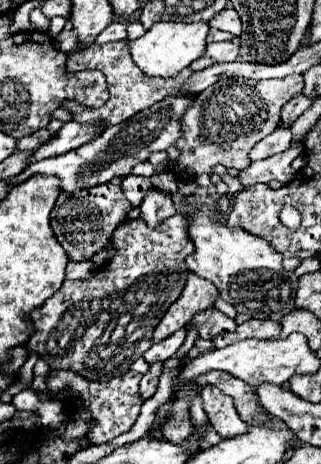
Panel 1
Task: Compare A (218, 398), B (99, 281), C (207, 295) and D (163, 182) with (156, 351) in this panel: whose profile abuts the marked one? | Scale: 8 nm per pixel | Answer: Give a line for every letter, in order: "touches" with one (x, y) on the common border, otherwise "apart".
A: apart
B: touches (147, 349)
C: touches (169, 336)
D: apart

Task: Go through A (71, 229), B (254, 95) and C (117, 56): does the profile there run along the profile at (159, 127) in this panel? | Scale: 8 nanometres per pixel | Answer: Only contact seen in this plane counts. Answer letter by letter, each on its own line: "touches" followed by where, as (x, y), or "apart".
A: touches (84, 189)
B: touches (180, 118)
C: touches (142, 110)

